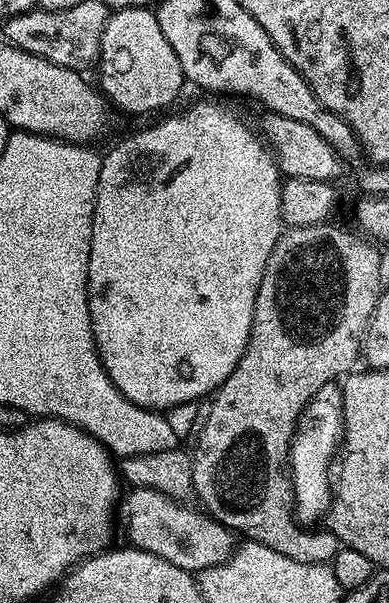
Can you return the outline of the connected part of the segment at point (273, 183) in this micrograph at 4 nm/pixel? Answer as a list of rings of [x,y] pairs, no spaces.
[[[207,98],[190,106],[186,112],[177,112],[150,128],[141,128],[125,136],[113,149],[101,158],[97,201],[93,207],[93,237],[91,254],[87,262],[87,294],[91,310],[93,337],[101,365],[107,370],[111,382],[131,402],[141,408],[169,410],[192,400],[201,400],[205,395],[216,393],[223,382],[239,366],[239,358],[247,350],[251,326],[255,318],[255,306],[271,250],[283,231],[281,218],[281,186],[283,177],[273,153],[256,131],[245,125],[245,120],[229,104],[220,104],[220,99]]]

